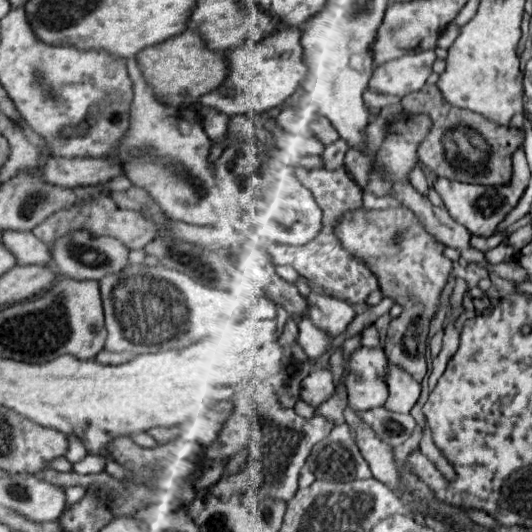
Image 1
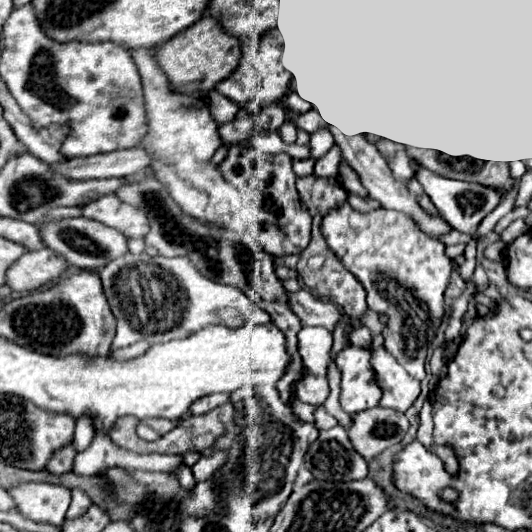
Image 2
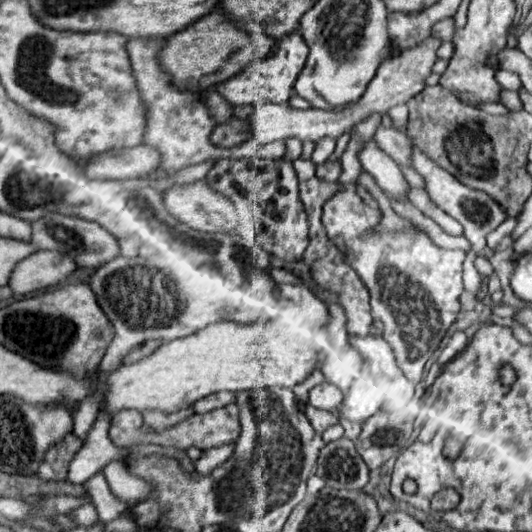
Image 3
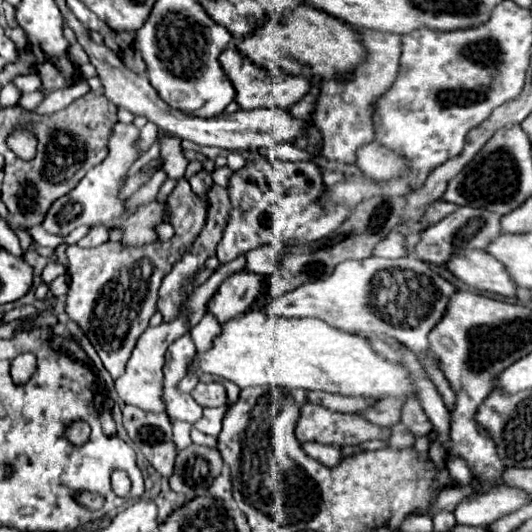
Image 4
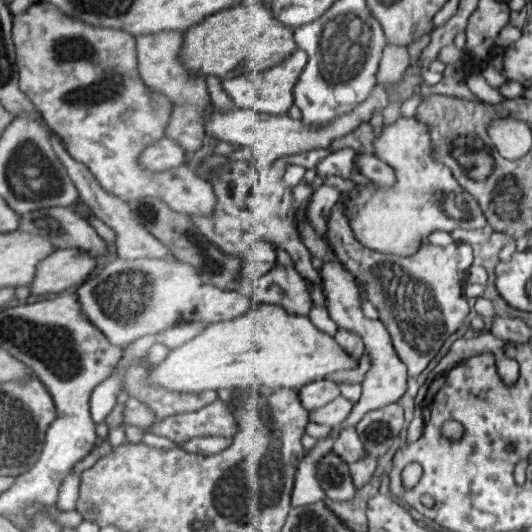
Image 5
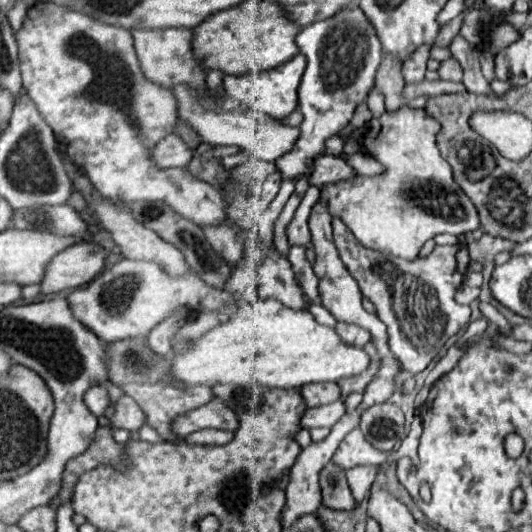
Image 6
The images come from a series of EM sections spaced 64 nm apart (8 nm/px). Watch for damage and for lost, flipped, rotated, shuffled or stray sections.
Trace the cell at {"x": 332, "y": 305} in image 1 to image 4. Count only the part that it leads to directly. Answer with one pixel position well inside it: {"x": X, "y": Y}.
{"x": 234, "y": 296}

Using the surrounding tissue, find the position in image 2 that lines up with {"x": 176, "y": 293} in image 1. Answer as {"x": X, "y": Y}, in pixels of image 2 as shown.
{"x": 182, "y": 285}

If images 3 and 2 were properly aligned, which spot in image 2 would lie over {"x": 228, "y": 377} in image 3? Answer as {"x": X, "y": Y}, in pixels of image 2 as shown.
{"x": 218, "y": 379}

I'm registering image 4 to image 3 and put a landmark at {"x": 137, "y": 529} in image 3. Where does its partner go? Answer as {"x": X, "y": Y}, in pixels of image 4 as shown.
{"x": 399, "y": 526}

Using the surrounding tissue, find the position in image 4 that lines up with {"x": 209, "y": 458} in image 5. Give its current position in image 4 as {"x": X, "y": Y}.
{"x": 321, "y": 459}

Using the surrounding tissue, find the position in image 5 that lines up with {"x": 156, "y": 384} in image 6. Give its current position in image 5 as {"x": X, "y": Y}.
{"x": 156, "y": 384}

